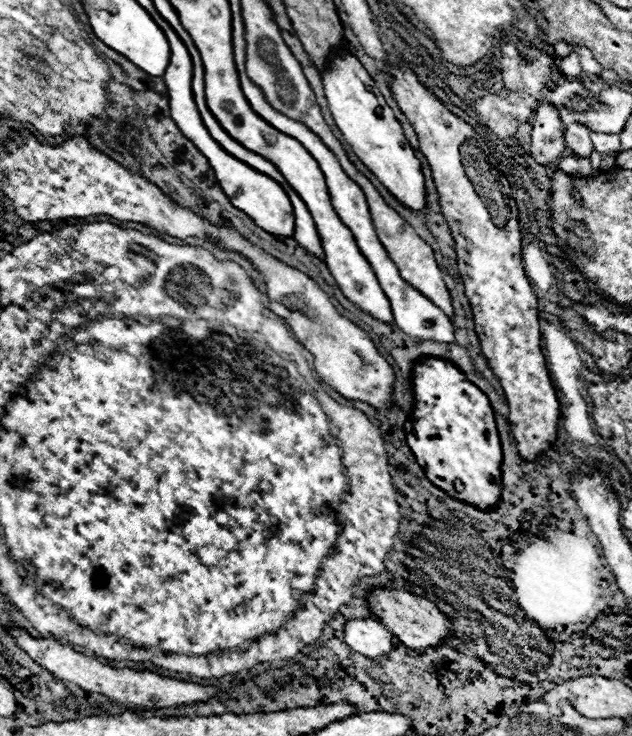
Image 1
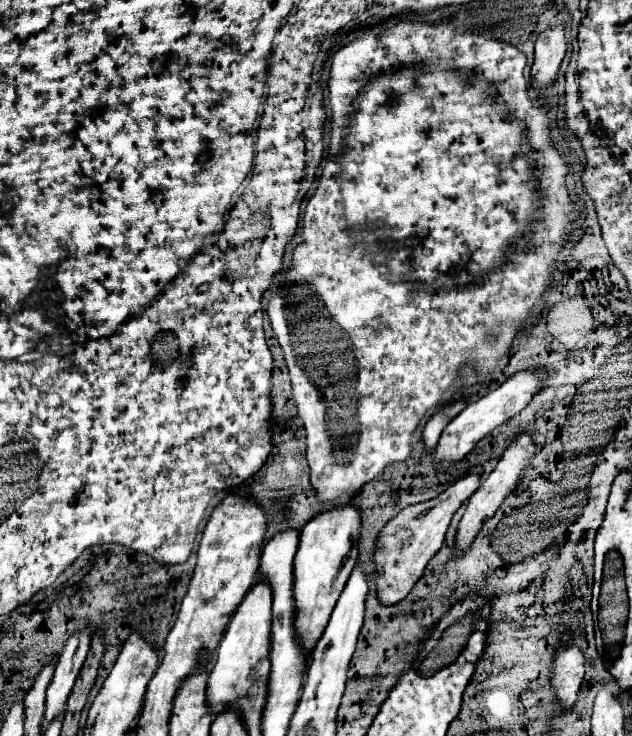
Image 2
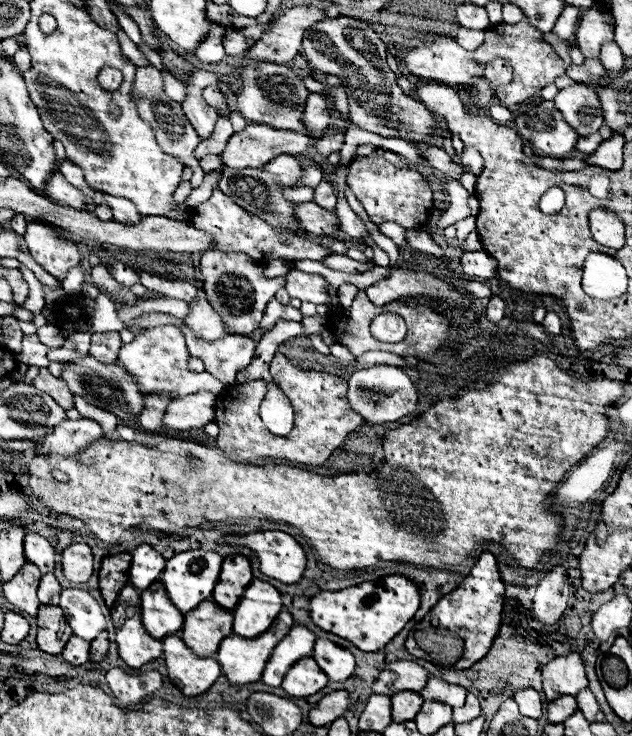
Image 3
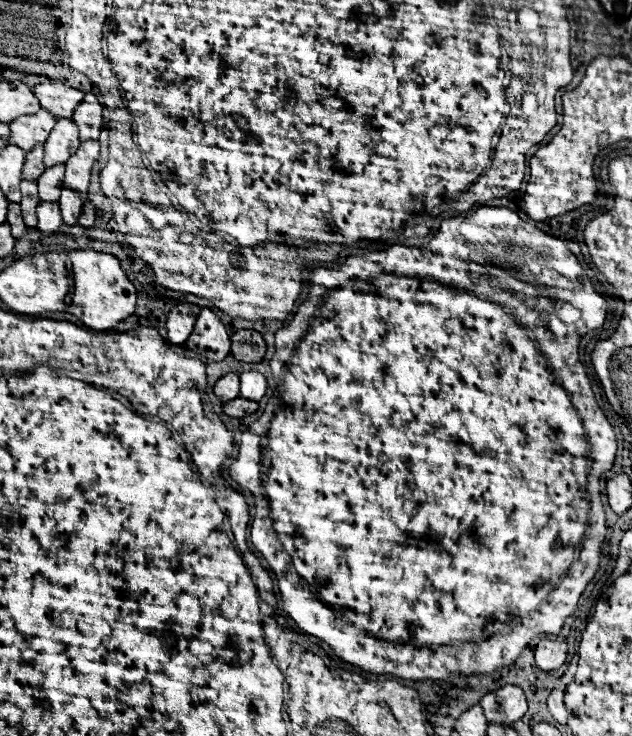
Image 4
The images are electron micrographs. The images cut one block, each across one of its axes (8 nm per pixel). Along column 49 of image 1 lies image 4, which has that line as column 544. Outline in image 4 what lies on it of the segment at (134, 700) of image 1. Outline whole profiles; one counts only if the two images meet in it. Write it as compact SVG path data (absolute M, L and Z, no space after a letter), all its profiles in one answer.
M540 640L538 646L534 648L536 664L538 664L538 668L542 668L544 672L556 670L556 668L560 668L560 666L564 664L564 660L566 660L566 652L568 652L566 642Z

